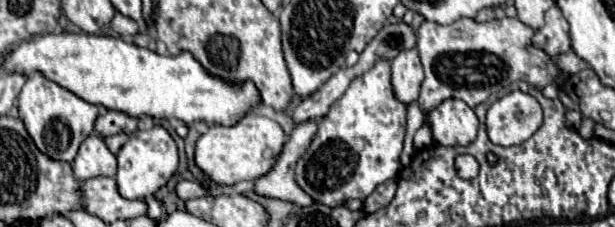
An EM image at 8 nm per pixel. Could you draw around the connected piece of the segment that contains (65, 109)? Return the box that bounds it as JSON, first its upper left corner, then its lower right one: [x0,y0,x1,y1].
[18,73,98,163]

